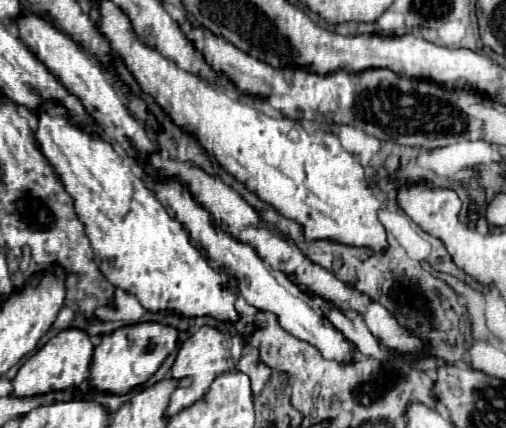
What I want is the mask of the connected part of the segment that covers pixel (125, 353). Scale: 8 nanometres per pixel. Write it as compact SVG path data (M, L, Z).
M137 323L117 329L111 335L103 335L101 343L95 347L93 361L89 367L89 383L105 393L123 395L143 385L165 361L165 357L177 345L177 331L161 323Z

